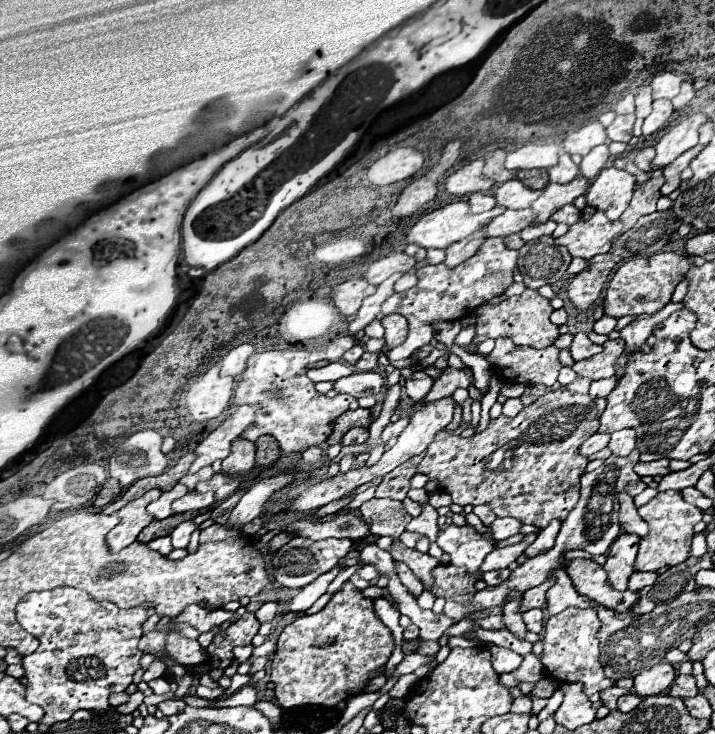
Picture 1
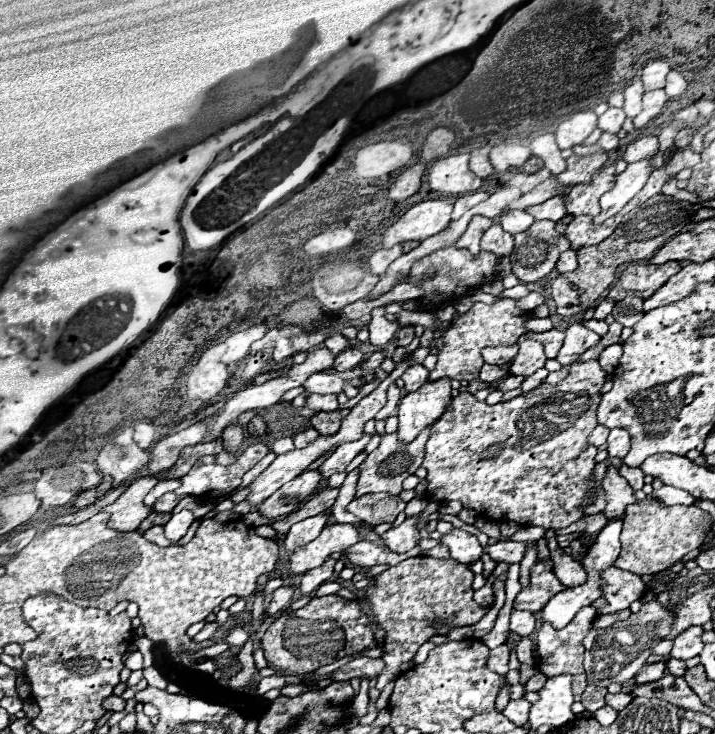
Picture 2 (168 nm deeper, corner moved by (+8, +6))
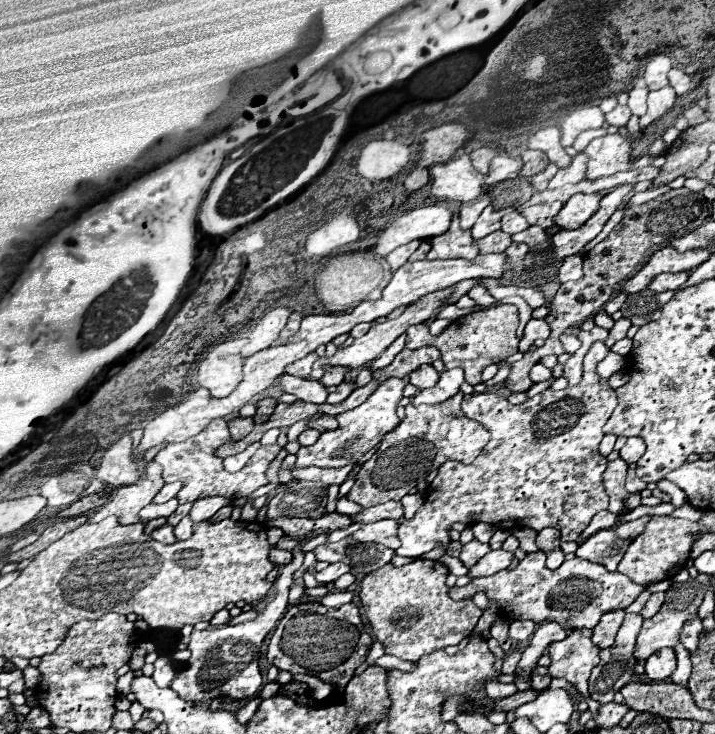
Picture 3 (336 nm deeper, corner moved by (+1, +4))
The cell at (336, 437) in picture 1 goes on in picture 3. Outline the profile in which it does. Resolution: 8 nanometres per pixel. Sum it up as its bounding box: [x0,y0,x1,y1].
[308,416,338,432]

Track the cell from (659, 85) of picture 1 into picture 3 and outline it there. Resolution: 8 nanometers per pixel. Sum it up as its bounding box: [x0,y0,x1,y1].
[644,54,672,90]

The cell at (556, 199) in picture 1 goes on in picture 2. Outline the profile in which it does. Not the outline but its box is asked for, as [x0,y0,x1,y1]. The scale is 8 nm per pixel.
[557,150,607,186]

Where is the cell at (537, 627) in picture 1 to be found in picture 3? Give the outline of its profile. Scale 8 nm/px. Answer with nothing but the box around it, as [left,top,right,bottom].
[510,620,536,642]

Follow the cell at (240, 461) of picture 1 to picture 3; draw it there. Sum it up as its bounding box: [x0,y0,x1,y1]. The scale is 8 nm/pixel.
[228,418,254,440]

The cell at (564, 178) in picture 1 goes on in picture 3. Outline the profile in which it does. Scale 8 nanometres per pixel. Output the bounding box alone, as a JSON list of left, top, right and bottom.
[528,126,572,168]

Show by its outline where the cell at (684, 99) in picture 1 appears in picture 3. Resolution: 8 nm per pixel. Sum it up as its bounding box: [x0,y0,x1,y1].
[668,68,690,96]

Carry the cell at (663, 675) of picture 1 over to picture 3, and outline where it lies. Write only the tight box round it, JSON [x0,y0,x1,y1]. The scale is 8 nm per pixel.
[646,648,676,680]

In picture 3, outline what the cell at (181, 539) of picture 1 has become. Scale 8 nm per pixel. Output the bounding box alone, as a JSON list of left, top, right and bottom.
[174,516,194,540]

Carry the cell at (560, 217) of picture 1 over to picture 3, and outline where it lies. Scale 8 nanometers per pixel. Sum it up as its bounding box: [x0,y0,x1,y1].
[522,202,564,228]

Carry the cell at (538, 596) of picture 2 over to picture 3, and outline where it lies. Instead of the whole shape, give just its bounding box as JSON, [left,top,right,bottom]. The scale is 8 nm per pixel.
[450,550,646,628]

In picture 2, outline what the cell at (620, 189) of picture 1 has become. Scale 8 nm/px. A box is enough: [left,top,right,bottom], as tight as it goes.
[565,170,615,216]

